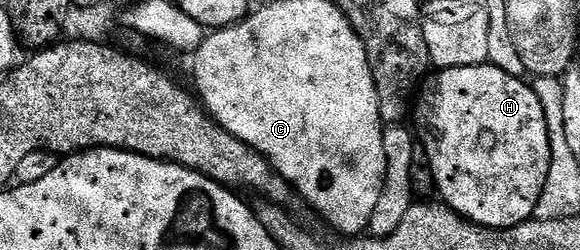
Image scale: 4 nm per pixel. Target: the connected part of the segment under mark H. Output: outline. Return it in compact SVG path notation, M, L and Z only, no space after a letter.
M487 63L442 69L435 75L429 76L419 86L418 96L414 101L414 118L416 117L414 129L418 134L419 144L428 157L428 168L431 169L436 180L436 193L439 200L449 205L454 212L465 217L467 221L472 221L475 225L485 225L487 229L509 229L515 225L521 225L523 221L533 220L538 207L538 199L546 187L546 175L550 171L550 135L546 127L546 111L542 111L542 103L538 103L538 95L532 89L531 84L524 77L506 75L506 71Z

